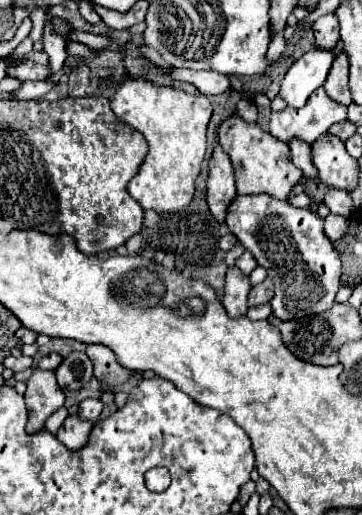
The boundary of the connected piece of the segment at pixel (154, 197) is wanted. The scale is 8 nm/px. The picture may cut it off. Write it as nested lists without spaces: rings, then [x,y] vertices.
[[[125,79],[119,83],[115,95],[111,97],[111,109],[119,119],[135,127],[147,139],[149,151],[145,161],[141,163],[139,173],[129,181],[129,195],[143,207],[153,209],[157,213],[175,213],[185,209],[195,193],[195,179],[201,171],[203,155],[205,155],[205,131],[211,119],[211,103],[205,95],[187,95],[185,91],[169,85],[157,85],[145,79]]]

